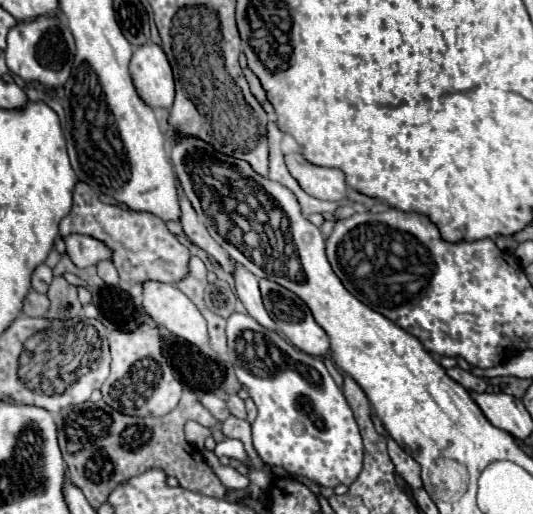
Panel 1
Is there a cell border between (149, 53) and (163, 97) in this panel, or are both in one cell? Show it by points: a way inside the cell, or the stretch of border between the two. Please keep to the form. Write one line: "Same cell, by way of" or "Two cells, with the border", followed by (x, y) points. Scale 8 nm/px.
Same cell, by way of (161, 67)

